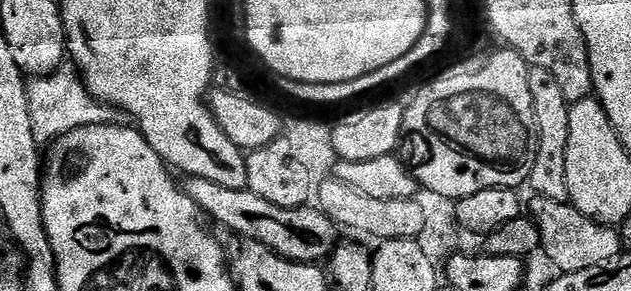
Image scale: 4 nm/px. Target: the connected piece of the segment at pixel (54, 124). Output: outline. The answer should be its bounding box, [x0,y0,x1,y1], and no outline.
[27,68,115,144]

